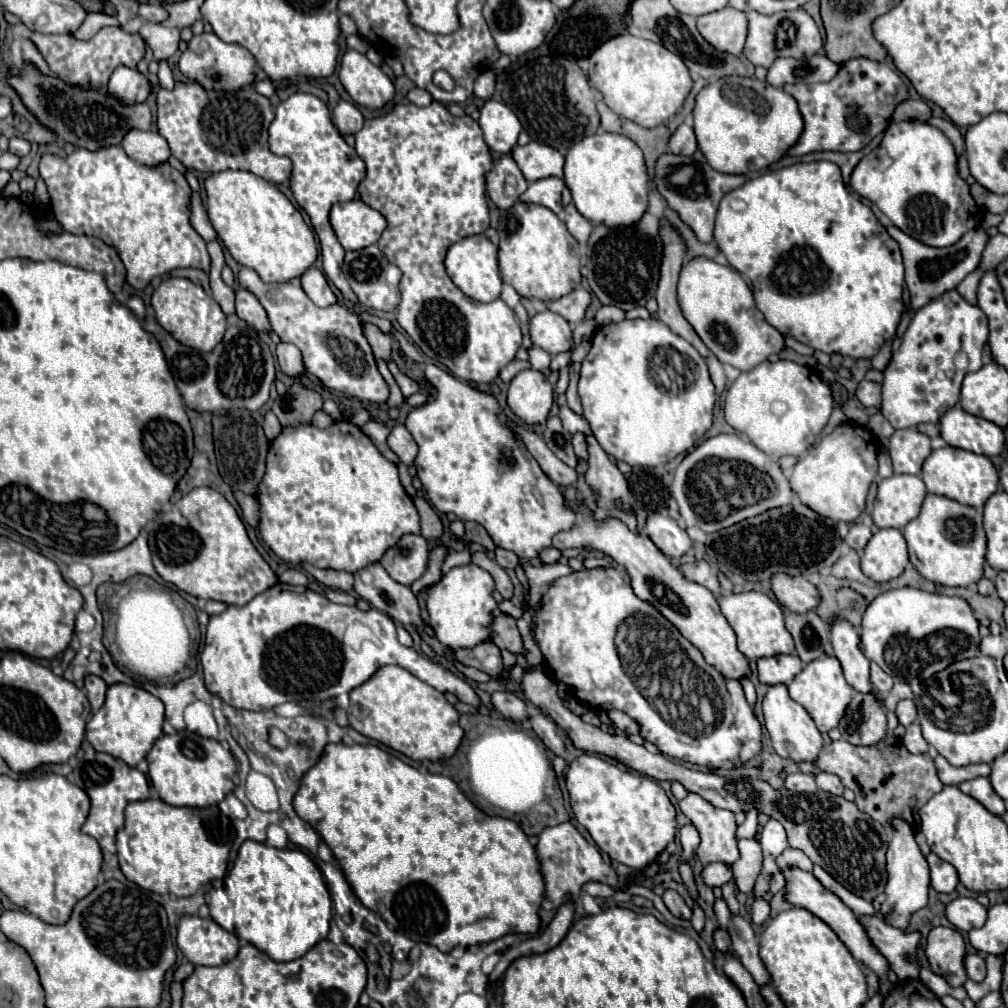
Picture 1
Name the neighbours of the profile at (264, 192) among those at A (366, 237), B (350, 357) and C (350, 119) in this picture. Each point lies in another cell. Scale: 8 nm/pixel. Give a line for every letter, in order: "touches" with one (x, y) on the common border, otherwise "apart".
A: apart
B: touches (261, 278)
C: apart

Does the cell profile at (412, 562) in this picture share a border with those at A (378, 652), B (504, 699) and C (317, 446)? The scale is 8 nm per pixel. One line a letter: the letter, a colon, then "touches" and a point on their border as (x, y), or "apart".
A: apart
B: apart
C: touches (397, 543)

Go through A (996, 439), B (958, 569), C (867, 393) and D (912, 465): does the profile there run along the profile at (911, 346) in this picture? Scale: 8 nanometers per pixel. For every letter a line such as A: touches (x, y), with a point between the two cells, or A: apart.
A: touches (947, 411)
B: apart
C: touches (881, 395)
D: touches (906, 428)

